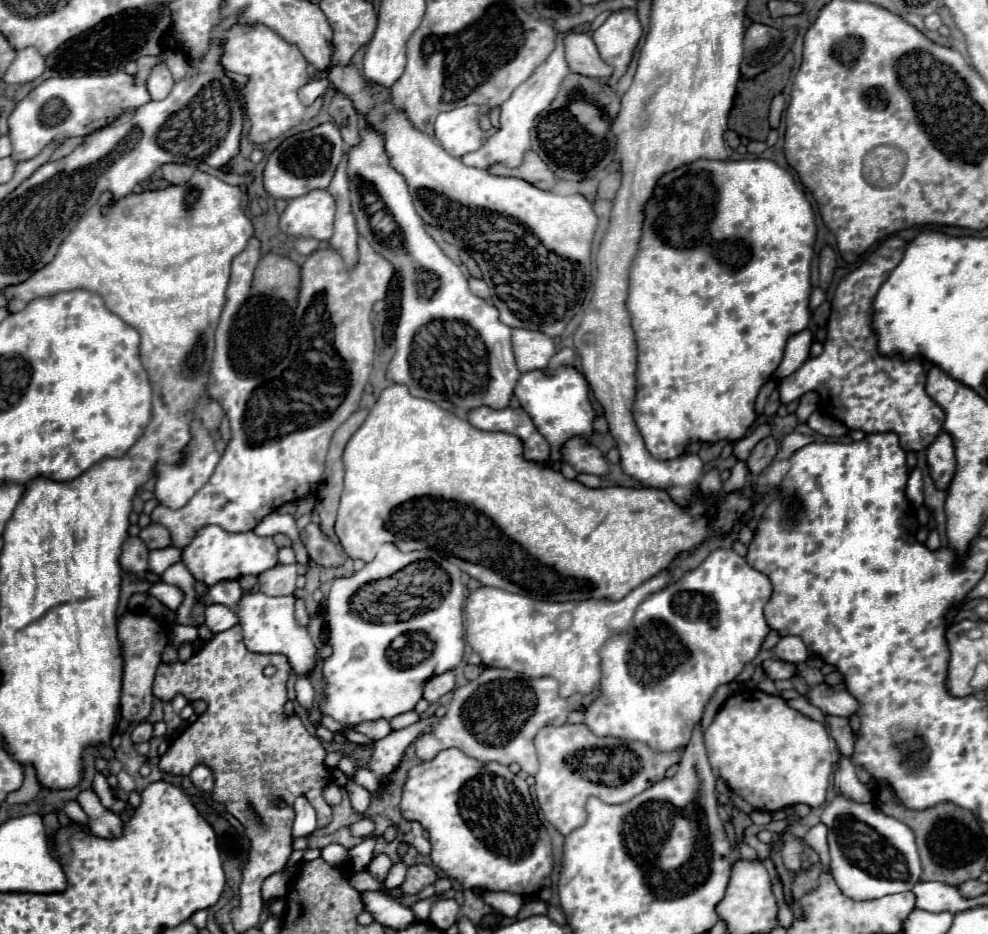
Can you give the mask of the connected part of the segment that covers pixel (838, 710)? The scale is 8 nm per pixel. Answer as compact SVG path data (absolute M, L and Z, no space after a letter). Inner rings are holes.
M845 683L837 685L815 685L809 693L807 699L819 707L827 715L837 715L837 717L851 717L859 709L859 701L847 691Z

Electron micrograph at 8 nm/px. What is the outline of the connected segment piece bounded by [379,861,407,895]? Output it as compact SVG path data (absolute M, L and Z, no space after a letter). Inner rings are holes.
M401 861L401 863L395 863L391 869L389 869L389 873L387 873L387 877L379 883L381 885L381 893L385 893L385 895L389 895L389 891L391 889L397 889L397 887L401 887L401 883L403 883L403 879L405 879L405 871L407 871L407 867L405 867L405 863Z

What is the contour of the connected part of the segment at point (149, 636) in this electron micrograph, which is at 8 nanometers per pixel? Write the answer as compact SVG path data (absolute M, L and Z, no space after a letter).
M127 613L119 621L119 643L123 653L123 675L119 703L120 717L129 724L145 721L153 703L153 677L161 663L161 653L167 645L167 629L153 617L141 613Z

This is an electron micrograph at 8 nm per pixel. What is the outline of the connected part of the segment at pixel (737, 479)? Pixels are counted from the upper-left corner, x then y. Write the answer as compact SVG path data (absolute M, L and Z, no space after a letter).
M738 461L737 465L730 470L730 477L724 482L724 492L739 491L741 487L744 487L747 473L749 473L749 471L747 471L745 461Z

